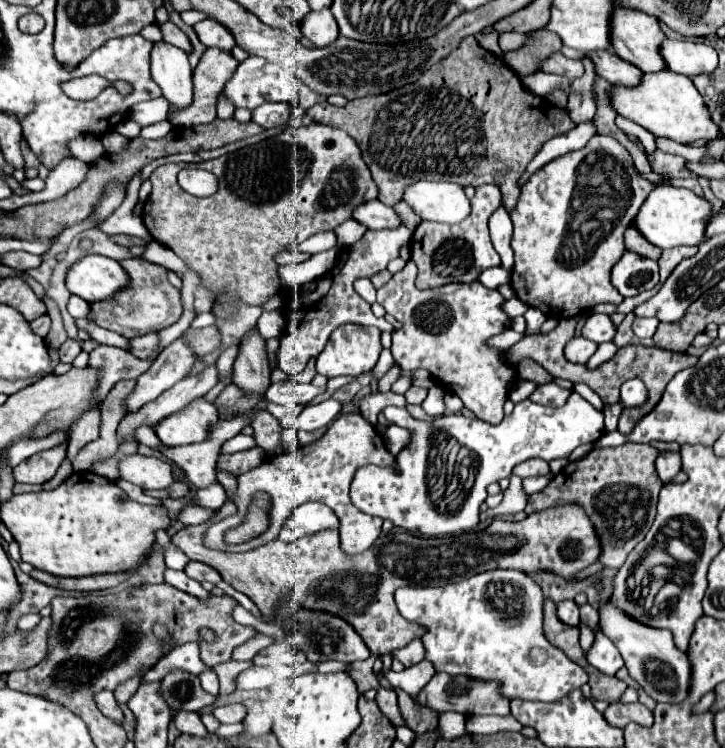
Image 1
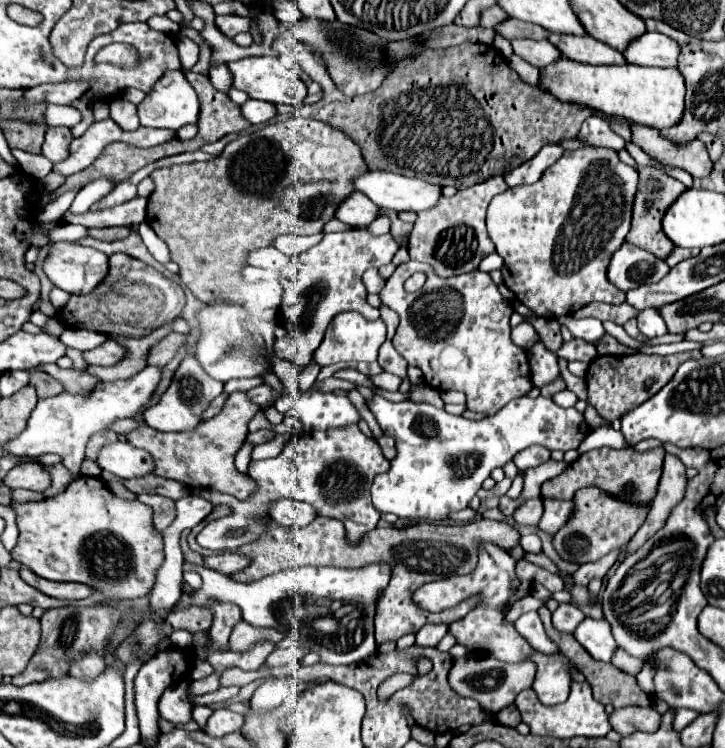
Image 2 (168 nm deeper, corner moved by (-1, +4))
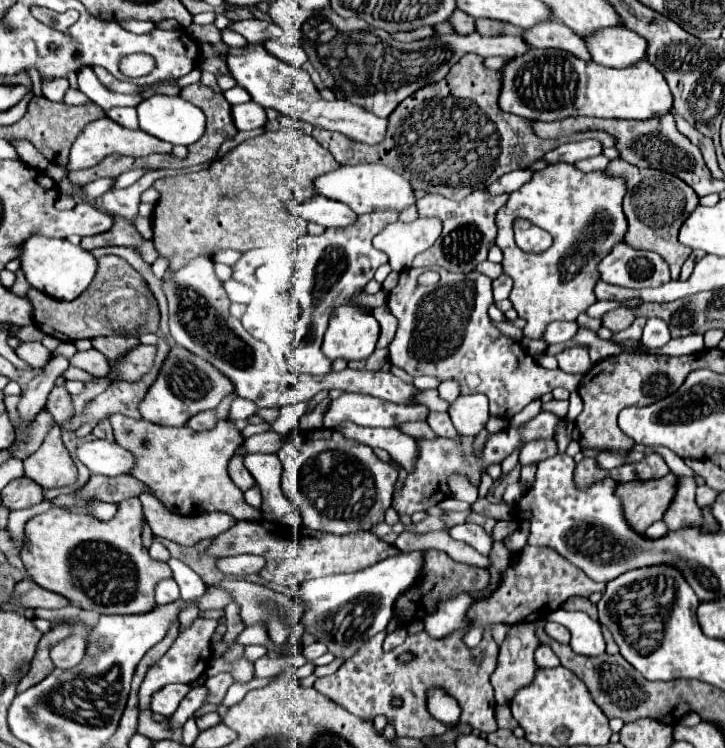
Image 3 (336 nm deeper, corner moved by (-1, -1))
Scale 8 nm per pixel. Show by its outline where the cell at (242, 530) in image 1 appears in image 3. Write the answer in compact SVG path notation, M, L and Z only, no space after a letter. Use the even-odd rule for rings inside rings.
M112 414L110 424L114 438L126 450L136 454L136 470L132 476L144 482L150 492L176 514L198 514L202 512L226 512L236 520L260 520L262 510L246 504L242 490L230 480L226 466L238 446L242 444L242 432L230 418L218 420L212 430L194 432L188 426L168 428L156 426L144 420L132 420L122 414Z

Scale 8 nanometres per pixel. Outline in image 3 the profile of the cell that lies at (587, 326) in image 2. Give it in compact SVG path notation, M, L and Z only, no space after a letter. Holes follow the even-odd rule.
M552 322L544 332L544 340L548 344L564 344L570 342L578 334L578 322Z

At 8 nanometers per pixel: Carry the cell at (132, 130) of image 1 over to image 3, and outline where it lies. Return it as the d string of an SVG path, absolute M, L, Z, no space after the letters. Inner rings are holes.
M154 94L138 104L138 120L140 128L160 140L166 140L170 144L184 144L190 146L192 142L200 140L206 130L206 118L200 108L196 108L192 102L180 98L180 96L168 96L168 94Z

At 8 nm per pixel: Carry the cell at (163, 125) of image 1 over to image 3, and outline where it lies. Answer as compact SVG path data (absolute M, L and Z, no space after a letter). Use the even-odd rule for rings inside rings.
M108 116L104 118L98 118L94 122L90 122L82 132L80 136L76 138L76 142L72 144L70 148L70 160L68 164L50 164L46 168L46 174L58 184L62 182L72 170L84 170L84 168L92 168L96 166L102 158L110 156L110 154L122 154L122 156L148 156L148 154L154 154L154 152L172 152L172 144L168 142L162 142L160 138L154 138L142 130L128 130L128 128L122 128L120 124L116 124L114 120L110 120Z

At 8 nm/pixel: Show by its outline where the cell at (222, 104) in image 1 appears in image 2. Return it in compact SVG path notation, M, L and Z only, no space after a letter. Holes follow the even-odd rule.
M218 63L218 65L212 65L210 67L210 81L212 85L218 89L218 91L228 91L230 85L232 85L232 75L228 73L228 67L226 63Z

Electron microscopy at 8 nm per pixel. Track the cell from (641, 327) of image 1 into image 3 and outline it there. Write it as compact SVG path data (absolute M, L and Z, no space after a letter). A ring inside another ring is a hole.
M648 318L642 334L642 344L646 348L662 348L664 344L668 344L668 340L670 340L668 326L660 318Z

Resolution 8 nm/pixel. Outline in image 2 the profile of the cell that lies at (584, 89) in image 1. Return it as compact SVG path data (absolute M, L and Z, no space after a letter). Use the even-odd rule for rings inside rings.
M600 119L584 121L576 139L588 147L610 147L616 151L624 147L624 141L616 133L612 133L612 129L606 121L600 121Z

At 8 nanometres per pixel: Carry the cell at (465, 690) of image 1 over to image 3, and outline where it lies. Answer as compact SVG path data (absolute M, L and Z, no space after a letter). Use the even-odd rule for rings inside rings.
M516 624L510 628L504 644L500 646L496 670L490 676L496 704L510 704L520 688L534 682L534 650L538 644L532 624Z

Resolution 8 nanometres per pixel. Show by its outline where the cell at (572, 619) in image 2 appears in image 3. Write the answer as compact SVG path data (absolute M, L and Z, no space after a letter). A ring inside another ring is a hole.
M548 622L548 624L546 624L546 632L548 632L550 638L554 638L554 640L558 640L558 642L564 642L564 644L570 642L568 628L564 628L564 626L556 624L556 622Z

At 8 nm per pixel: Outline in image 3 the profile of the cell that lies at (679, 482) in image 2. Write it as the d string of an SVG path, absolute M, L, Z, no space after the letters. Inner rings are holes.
M676 476L676 494L672 504L662 516L662 522L668 530L680 530L682 526L700 526L702 524L702 510L694 502L696 484L690 476Z

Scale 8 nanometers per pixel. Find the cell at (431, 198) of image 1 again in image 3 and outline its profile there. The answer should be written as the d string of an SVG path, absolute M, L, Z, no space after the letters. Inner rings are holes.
M358 164L358 166L340 166L338 170L324 174L316 178L316 190L318 194L348 204L356 214L368 214L368 212L384 212L384 210L396 210L402 212L416 204L416 194L410 182L400 178L394 170L380 166L380 164Z

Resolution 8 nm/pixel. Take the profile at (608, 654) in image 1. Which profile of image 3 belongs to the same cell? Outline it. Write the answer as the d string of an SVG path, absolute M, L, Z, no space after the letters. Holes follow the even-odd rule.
M554 610L548 614L548 620L564 624L572 634L572 650L582 656L600 656L604 654L604 638L600 632L600 624L594 622L586 612L568 612Z

